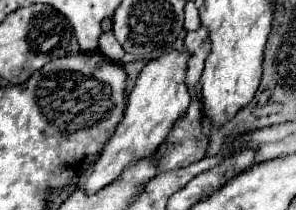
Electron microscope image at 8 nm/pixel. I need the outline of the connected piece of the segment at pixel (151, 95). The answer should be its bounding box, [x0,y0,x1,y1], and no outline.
[85,49,191,193]

